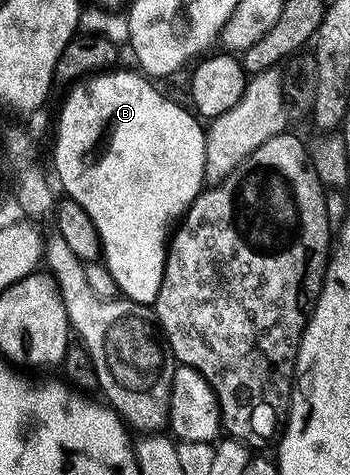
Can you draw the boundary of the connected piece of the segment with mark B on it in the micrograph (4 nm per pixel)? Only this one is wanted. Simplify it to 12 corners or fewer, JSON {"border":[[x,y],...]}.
{"border":[[115,67],[51,157],[124,298],[151,307],[205,188],[186,104]]}

